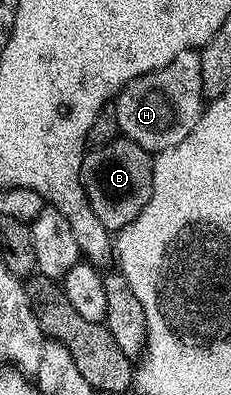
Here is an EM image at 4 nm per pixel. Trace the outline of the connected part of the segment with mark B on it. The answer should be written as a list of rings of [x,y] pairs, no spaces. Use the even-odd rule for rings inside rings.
[[[118,136],[111,144],[86,149],[81,183],[85,186],[89,207],[99,216],[99,224],[111,232],[122,230],[143,212],[147,200],[151,200],[153,154],[129,138]]]

